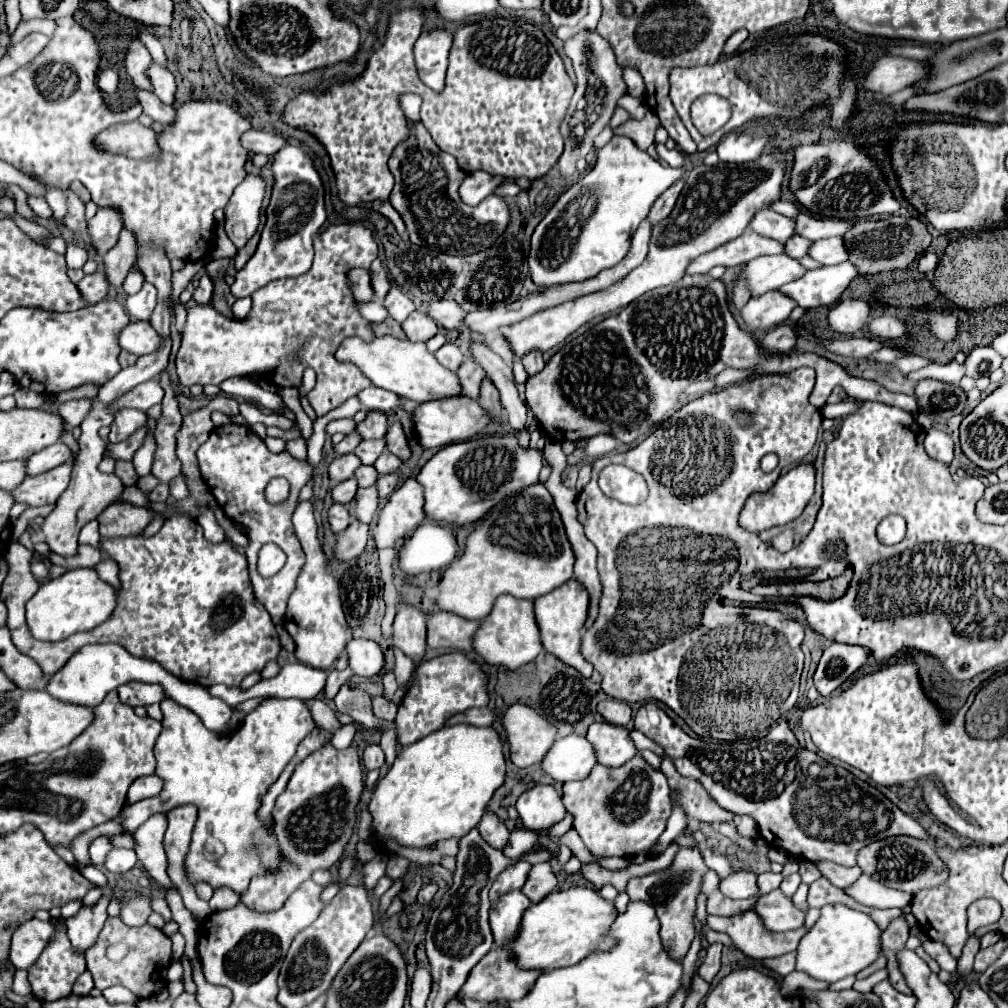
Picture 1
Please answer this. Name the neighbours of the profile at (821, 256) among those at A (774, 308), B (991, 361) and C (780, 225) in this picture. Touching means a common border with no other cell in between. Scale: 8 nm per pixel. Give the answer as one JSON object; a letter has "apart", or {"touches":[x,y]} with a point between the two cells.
{"A":"apart","B":"apart","C":"apart"}

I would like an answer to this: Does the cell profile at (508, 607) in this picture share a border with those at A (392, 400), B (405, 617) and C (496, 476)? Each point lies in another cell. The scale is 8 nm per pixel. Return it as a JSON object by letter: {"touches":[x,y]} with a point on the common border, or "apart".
{"A":"apart","B":"apart","C":"apart"}

